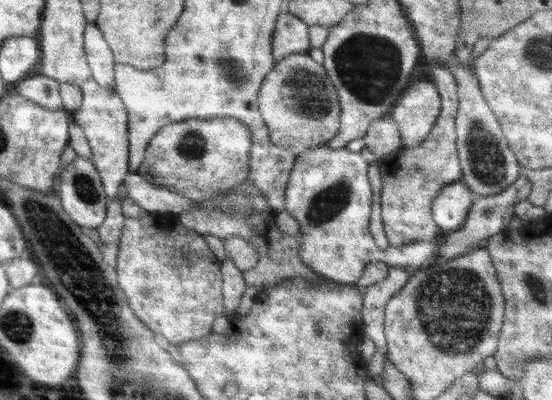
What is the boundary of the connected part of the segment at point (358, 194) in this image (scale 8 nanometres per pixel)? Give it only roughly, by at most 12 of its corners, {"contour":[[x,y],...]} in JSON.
{"contour":[[360,153],[296,156],[285,210],[301,261],[355,285],[387,259]]}

